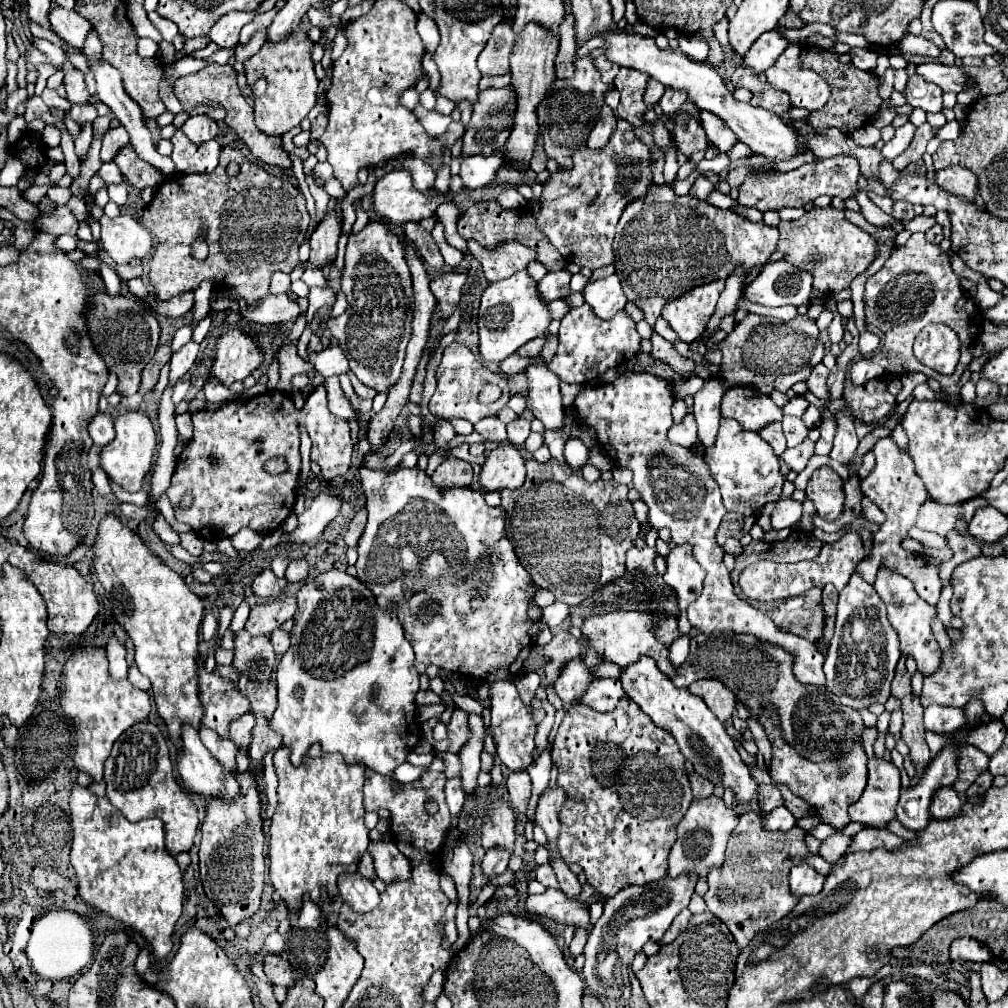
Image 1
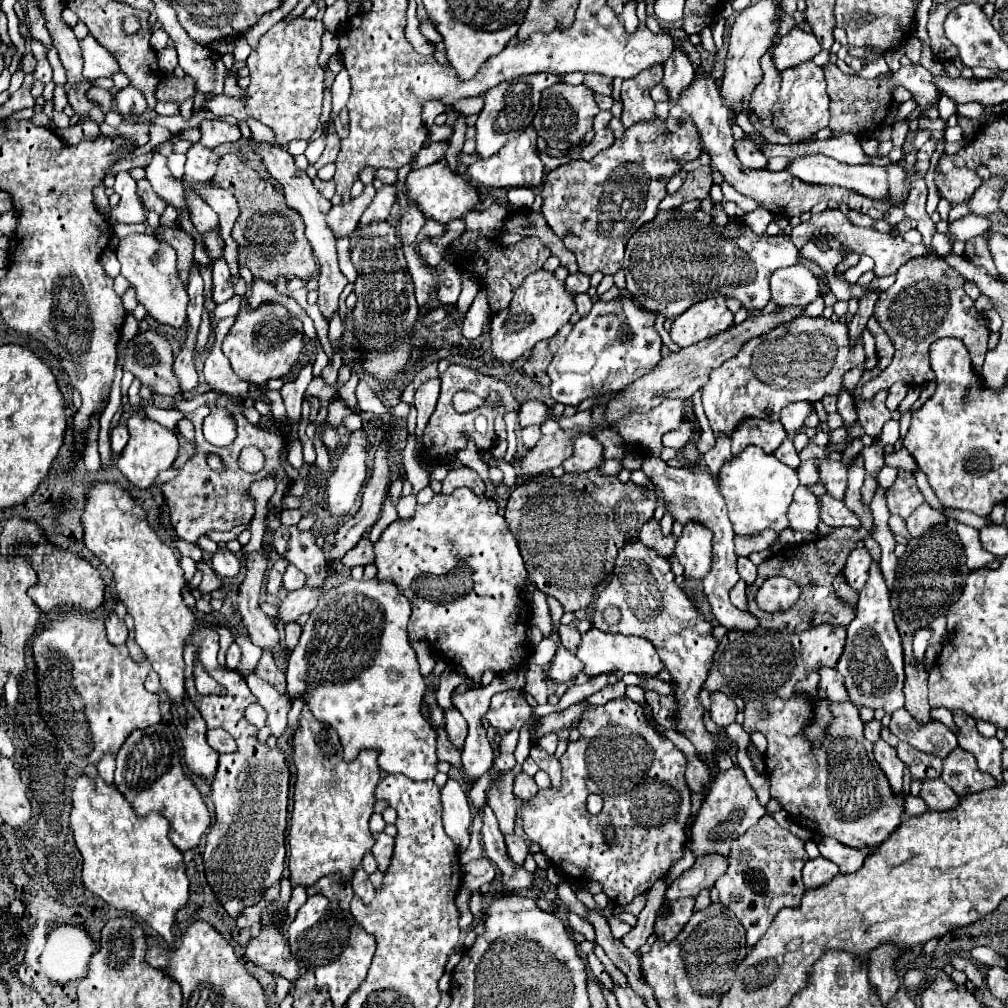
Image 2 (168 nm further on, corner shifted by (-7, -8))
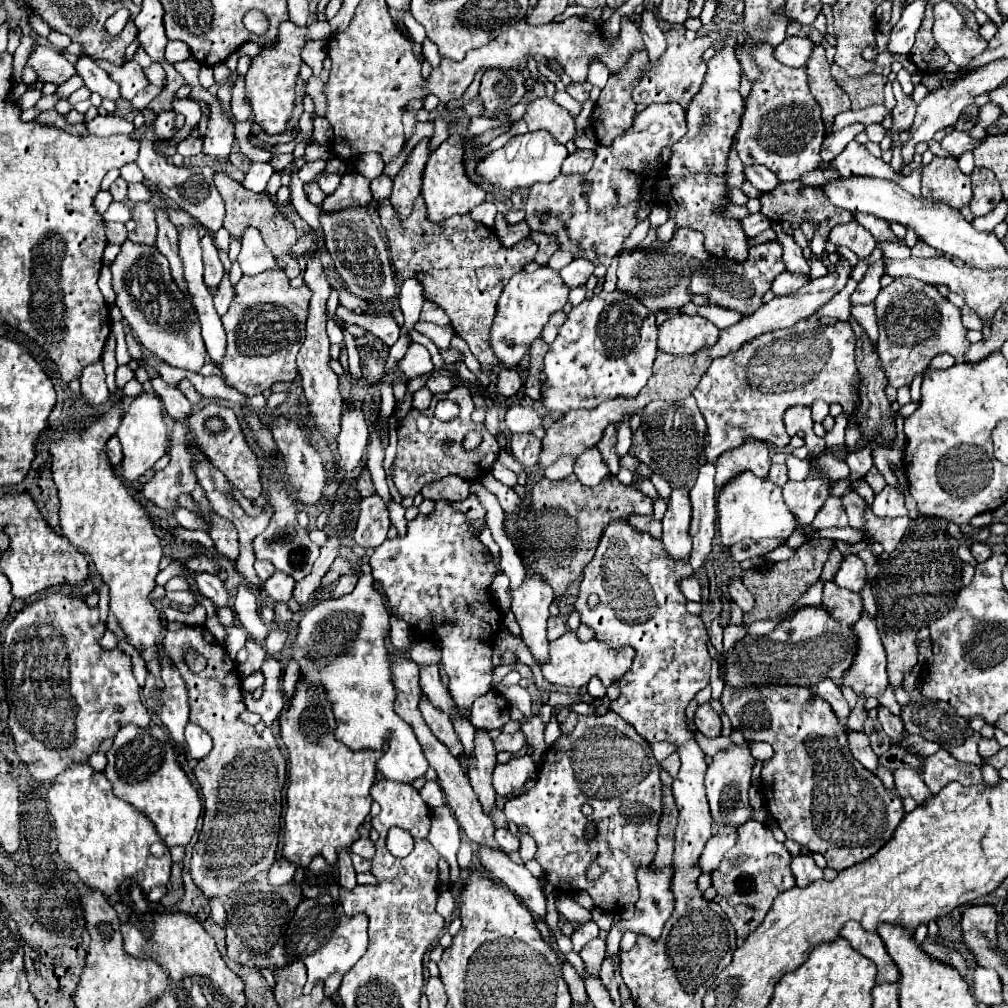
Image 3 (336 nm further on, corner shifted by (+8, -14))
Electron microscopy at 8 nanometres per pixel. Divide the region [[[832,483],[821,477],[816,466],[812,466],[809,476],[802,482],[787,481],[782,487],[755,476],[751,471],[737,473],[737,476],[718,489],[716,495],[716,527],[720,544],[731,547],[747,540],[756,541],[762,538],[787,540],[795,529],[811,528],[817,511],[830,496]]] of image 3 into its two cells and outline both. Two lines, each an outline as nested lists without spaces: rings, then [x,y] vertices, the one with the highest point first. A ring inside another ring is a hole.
[[[812,466],[809,476],[802,482],[787,481],[782,486],[785,504],[801,528],[811,528],[817,511],[828,498],[832,481],[823,479],[816,466]]]
[[[747,470],[737,473],[718,489],[716,509],[717,537],[725,547],[762,538],[787,540],[795,529],[801,528],[785,504],[782,487]]]

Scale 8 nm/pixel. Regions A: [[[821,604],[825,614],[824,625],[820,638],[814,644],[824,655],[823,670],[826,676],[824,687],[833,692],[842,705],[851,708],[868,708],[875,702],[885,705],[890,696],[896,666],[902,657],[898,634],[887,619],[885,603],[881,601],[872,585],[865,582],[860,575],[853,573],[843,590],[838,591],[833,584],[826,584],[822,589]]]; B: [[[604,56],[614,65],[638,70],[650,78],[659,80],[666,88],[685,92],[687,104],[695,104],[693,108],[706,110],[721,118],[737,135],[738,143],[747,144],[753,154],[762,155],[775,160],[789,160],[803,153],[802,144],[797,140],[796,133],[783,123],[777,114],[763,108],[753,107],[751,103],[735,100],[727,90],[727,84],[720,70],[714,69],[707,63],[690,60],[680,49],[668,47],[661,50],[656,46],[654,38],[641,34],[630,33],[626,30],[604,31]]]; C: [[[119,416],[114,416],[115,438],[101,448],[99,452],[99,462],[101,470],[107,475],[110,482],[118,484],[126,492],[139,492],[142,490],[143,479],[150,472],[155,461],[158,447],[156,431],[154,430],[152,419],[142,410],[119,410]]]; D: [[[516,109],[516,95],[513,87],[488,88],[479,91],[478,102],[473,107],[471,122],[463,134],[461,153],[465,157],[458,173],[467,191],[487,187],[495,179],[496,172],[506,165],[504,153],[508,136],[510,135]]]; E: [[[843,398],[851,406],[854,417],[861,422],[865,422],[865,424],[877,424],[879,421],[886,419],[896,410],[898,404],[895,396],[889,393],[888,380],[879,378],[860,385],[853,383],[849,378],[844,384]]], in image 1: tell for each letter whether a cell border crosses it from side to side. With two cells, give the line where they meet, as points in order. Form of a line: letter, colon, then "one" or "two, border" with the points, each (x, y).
A: two, border (838, 591), (833, 632), (825, 655)
B: one
C: one
D: two, border (501, 151), (495, 150), (487, 156), (478, 153), (465, 157)
E: one

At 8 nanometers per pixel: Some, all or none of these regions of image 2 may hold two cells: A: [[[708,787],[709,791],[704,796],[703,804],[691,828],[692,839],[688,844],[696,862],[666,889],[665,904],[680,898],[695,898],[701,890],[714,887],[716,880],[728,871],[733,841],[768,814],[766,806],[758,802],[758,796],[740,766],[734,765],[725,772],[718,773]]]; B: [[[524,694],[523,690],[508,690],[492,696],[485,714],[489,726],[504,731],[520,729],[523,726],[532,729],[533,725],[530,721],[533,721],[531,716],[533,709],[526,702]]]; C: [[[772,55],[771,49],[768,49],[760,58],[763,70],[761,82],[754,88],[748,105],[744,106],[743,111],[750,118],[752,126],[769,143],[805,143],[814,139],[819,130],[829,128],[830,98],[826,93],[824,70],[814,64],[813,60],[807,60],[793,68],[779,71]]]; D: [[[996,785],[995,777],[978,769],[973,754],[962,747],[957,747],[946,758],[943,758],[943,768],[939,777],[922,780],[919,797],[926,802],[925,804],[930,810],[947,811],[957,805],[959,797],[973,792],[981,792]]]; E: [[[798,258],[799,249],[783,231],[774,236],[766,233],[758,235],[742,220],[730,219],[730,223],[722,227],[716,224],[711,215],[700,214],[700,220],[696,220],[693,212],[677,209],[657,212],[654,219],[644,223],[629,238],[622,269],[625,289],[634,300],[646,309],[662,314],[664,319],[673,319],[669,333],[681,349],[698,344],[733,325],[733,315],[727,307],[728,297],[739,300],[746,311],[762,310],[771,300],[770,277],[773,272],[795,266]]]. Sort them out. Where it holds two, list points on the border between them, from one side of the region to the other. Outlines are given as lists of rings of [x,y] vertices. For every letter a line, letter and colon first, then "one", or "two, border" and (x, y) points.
A: two, border (696, 857), (701, 853), (711, 852), (728, 857)
B: one
C: two, border (781, 71), (778, 97), (774, 102), (771, 116), (773, 124), (791, 142)
D: two, border (938, 777), (949, 787), (959, 796)
E: two, border (726, 299), (722, 295), (702, 299), (687, 307), (673, 319)

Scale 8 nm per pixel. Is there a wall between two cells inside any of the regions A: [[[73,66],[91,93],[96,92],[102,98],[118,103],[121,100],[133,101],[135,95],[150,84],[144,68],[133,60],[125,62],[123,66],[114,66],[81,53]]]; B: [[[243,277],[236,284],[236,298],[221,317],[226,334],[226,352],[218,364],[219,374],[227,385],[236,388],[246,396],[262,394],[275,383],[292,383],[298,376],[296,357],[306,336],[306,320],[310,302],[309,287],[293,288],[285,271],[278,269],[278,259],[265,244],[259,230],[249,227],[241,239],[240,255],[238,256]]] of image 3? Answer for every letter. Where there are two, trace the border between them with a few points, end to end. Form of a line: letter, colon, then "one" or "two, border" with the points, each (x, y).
A: two, border (96, 60), (96, 63), (118, 85), (119, 97), (121, 99)
B: two, border (277, 269), (265, 269), (251, 276), (244, 275)

